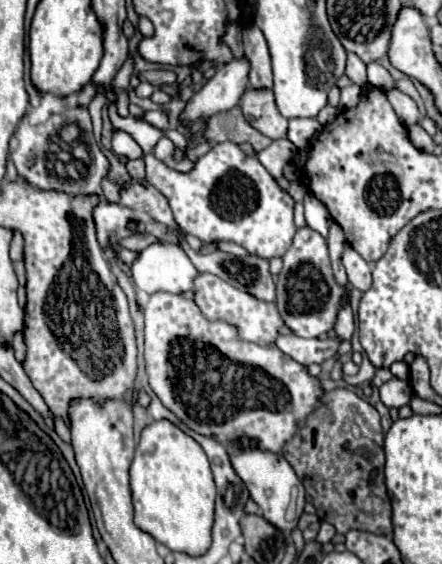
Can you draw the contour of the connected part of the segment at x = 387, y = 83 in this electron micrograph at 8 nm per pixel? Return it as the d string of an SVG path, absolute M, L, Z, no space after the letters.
M372 61L372 63L366 63L366 69L368 69L368 83L370 85L382 87L384 91L386 89L394 89L394 79L392 79L392 75L382 65Z

